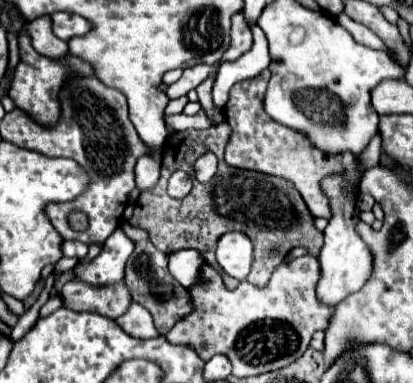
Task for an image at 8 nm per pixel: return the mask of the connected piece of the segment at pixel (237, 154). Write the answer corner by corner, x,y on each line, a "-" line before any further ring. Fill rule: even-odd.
266,69
258,77
236,83
230,89
230,99
224,107
226,121
232,127
232,135
226,145
226,163
236,169
252,169
252,171
260,171
260,173
268,173
268,175
292,181
294,187
304,197
312,215
330,219
332,217
330,201
322,193
320,181
334,173
340,173
348,181
356,181
358,171
354,169
354,155
352,153
338,153
338,155
322,153
300,131
288,129
272,121
272,117
268,117
268,113
264,111
264,93
266,93
268,81
270,81
270,71

